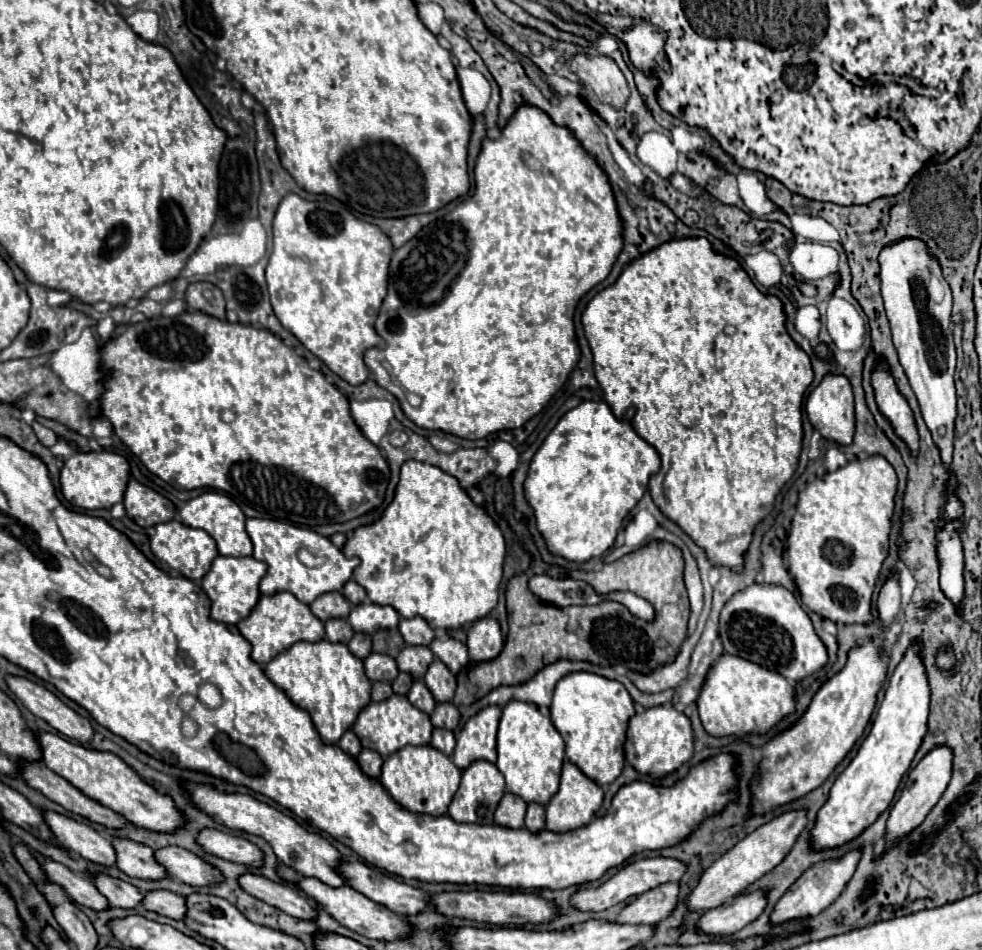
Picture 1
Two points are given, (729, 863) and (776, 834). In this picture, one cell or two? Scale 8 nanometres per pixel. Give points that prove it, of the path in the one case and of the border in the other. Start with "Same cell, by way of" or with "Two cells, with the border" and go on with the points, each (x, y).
Same cell, by way of (749, 842)

